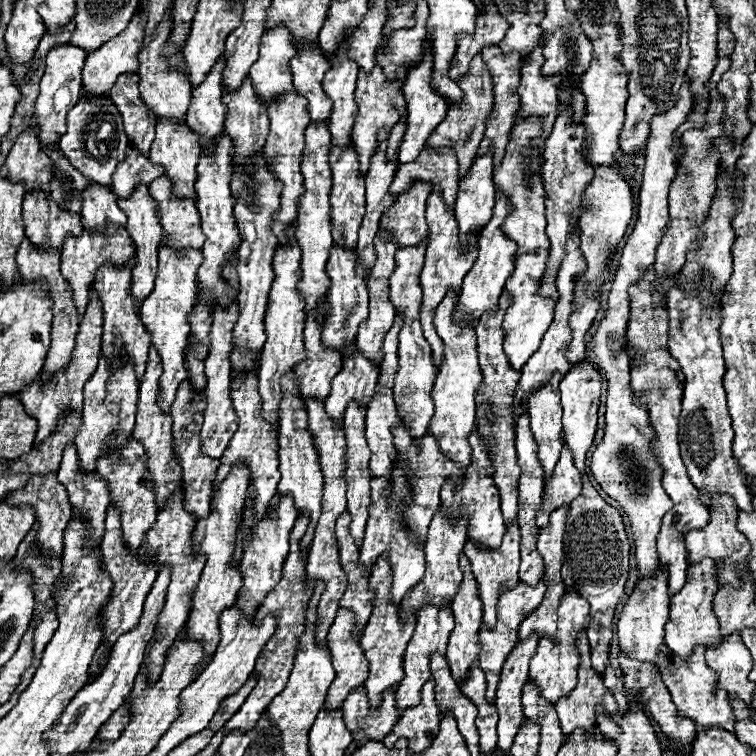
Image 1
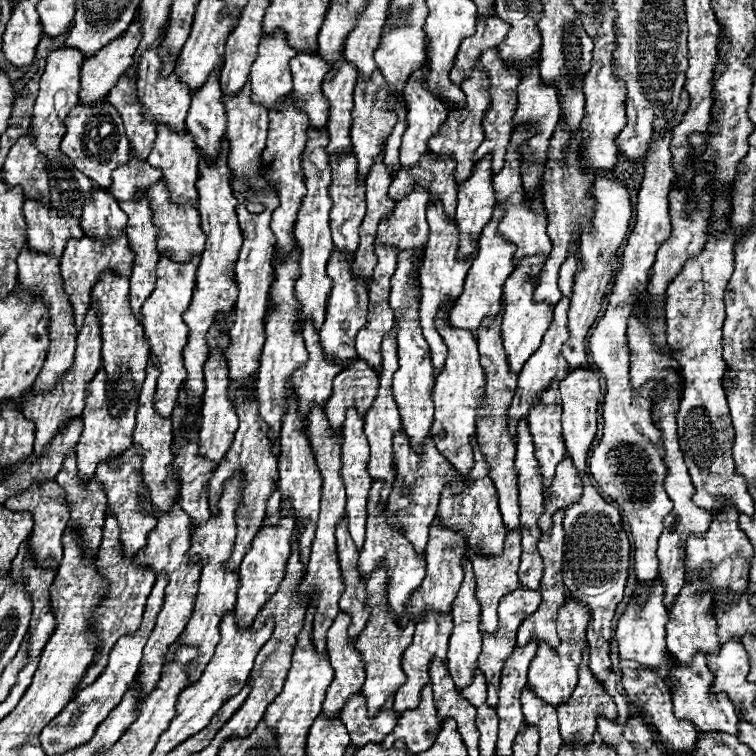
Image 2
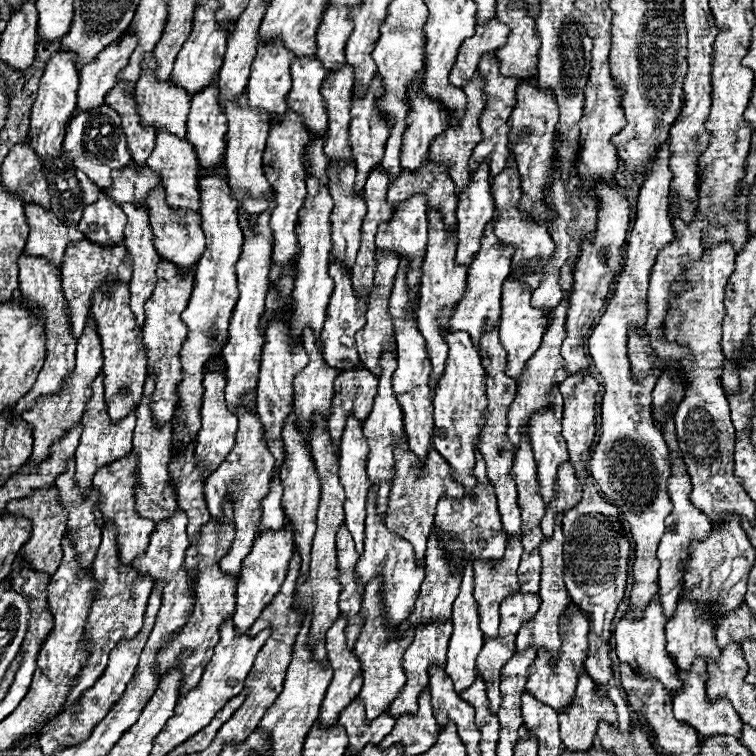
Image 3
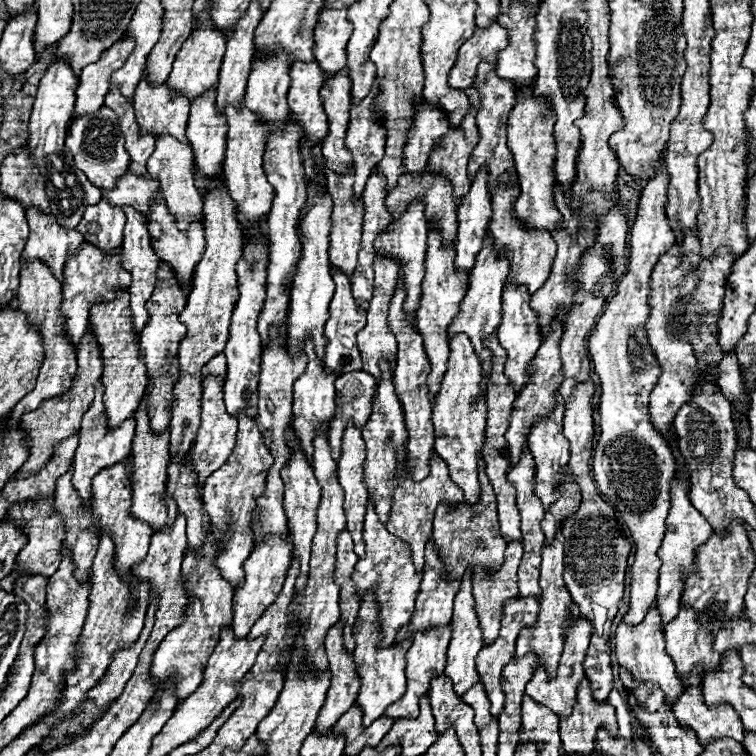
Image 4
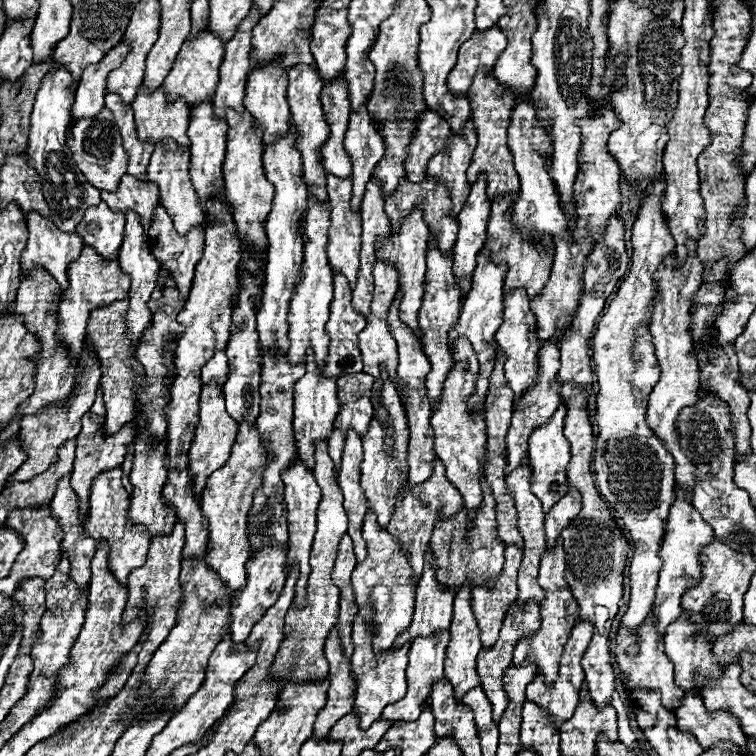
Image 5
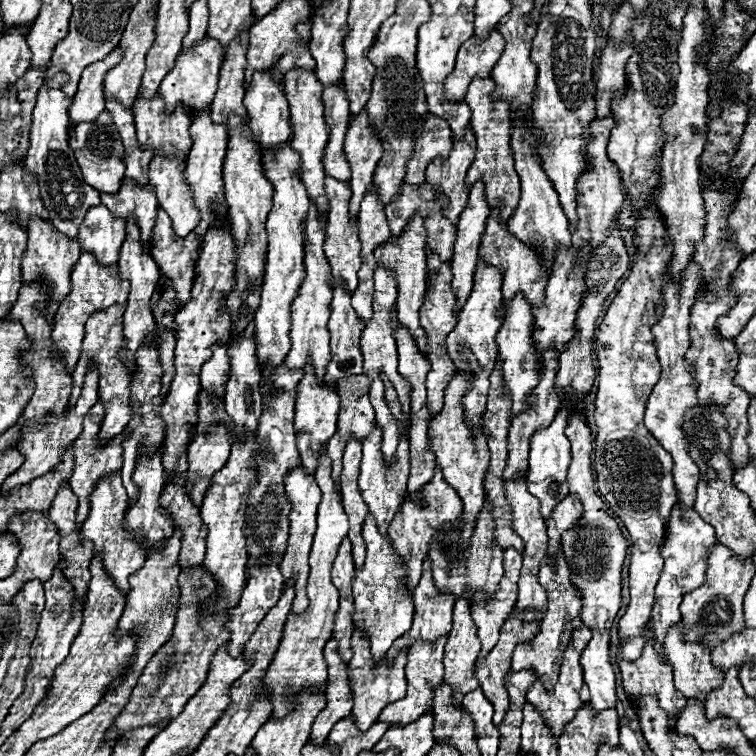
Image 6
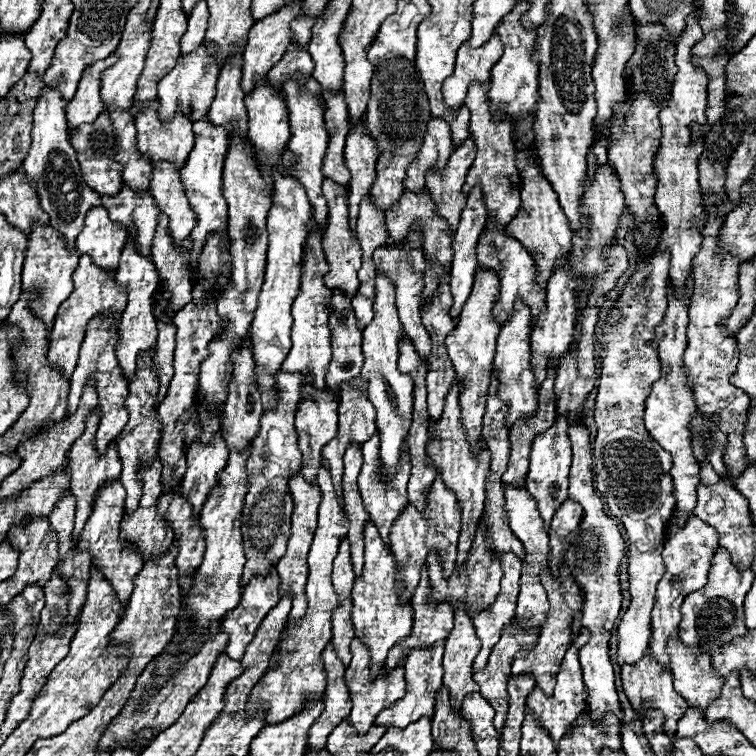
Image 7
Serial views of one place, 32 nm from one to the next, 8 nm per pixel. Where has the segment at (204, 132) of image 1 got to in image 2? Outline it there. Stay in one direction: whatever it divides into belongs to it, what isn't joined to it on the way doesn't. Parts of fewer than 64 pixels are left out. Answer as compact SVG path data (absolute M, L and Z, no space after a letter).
M222 64L208 76L206 84L192 92L192 104L186 116L186 128L194 136L202 156L208 160L214 160L226 134L226 108L220 102L220 70Z

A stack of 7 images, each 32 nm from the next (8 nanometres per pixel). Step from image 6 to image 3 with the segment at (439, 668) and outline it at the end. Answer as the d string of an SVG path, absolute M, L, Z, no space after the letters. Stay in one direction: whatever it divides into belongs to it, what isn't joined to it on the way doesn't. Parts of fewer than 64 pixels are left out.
M432 620L430 624L420 624L416 628L414 642L404 652L404 664L402 664L408 680L406 680L402 692L398 694L398 698L390 704L390 714L392 716L402 716L402 714L408 714L408 712L416 712L418 698L420 698L422 690L428 686L428 682L430 682L430 674L428 674L430 666L434 666L434 664L444 666L446 664L446 650L448 650L450 634L452 634L452 620L444 620L444 622Z

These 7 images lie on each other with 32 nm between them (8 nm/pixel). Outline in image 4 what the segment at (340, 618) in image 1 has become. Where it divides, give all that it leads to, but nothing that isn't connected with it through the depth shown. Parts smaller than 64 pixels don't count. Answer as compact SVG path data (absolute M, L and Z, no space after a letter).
M338 620L328 630L328 636L326 636L326 654L332 670L332 684L328 688L326 702L320 708L320 714L316 720L316 730L320 734L328 732L336 724L336 720L350 708L350 704L356 702L356 696L360 690L360 676L356 672L352 654L344 648L342 628L344 628L344 620Z

